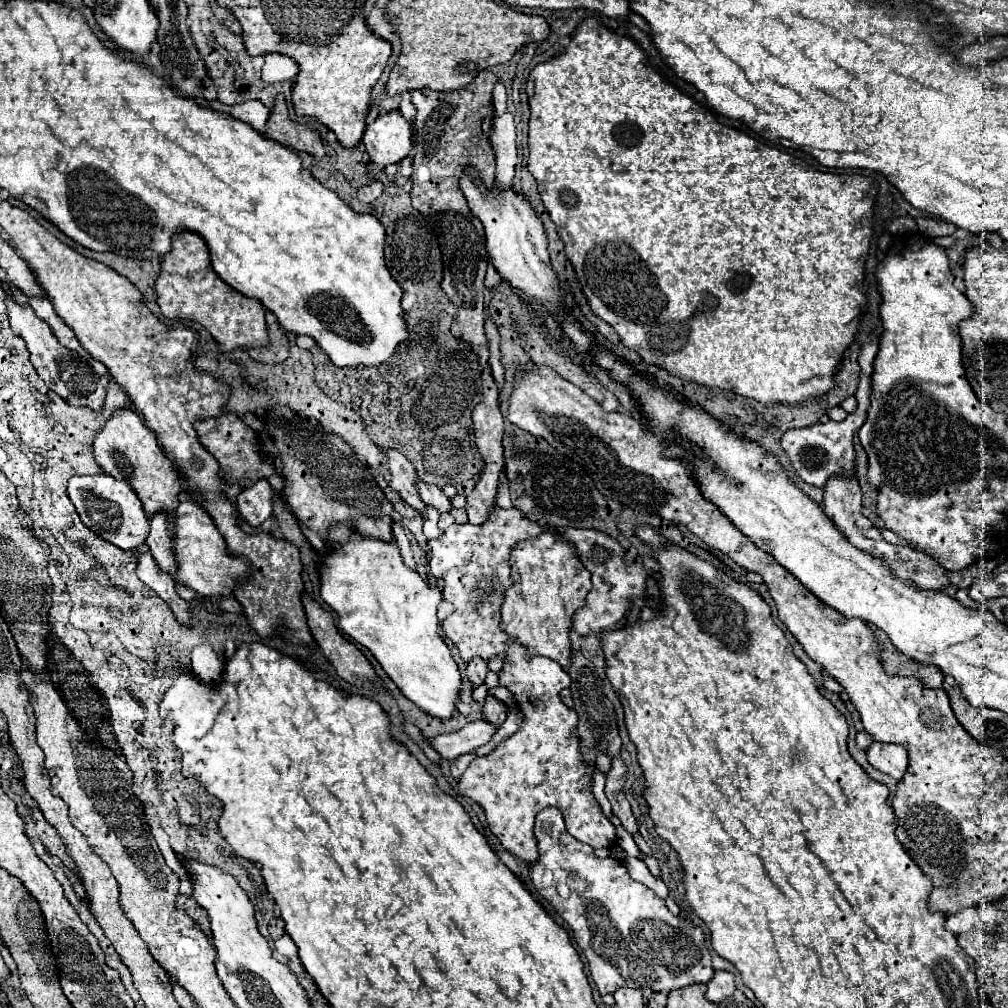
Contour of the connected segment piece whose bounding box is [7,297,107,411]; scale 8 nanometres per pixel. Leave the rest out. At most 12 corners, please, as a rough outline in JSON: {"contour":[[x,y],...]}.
{"contour":[[31,307],[9,321],[39,377],[69,405],[101,411],[105,387]]}

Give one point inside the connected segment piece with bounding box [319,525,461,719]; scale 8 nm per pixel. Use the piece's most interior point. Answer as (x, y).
(382, 604)

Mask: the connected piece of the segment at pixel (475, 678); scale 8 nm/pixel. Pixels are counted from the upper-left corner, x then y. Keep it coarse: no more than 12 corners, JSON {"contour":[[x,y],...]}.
{"contour":[[475,657],[467,665],[467,679],[477,689],[487,675],[487,663]]}

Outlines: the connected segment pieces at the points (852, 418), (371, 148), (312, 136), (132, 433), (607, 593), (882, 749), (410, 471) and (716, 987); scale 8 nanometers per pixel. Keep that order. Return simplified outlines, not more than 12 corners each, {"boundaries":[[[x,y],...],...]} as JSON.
{"boundaries":[[[877,333],[861,347],[859,407],[845,421],[783,433],[797,475],[825,487],[855,475],[853,435],[871,395]],[[399,111],[363,133],[369,175],[411,151],[413,131]],[[283,95],[265,125],[277,143],[325,157],[319,133],[287,117]],[[133,409],[115,411],[93,453],[129,481],[149,519],[171,513],[179,471]],[[565,529],[593,587],[573,617],[581,635],[601,633],[645,599],[647,573],[625,565],[615,539]],[[871,743],[867,761],[895,777],[905,775],[907,749],[895,743]],[[389,449],[391,487],[421,517],[425,503],[415,485],[415,469],[395,449]],[[715,971],[707,983],[707,999],[719,1003],[735,991],[735,977]]]}

